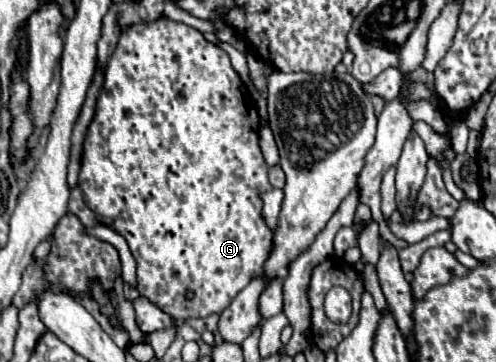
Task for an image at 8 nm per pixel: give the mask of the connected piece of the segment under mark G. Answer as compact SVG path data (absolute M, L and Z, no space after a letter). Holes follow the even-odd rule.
M167 18L133 24L127 32L123 32L115 52L107 62L105 82L101 88L101 104L97 100L95 118L89 124L83 142L79 188L83 192L87 208L95 214L95 218L127 240L127 246L137 262L137 290L141 296L145 296L157 308L161 308L177 320L221 314L221 310L225 310L225 306L229 306L229 302L249 284L249 274L253 274L253 270L261 270L261 262L265 262L265 250L269 250L269 242L273 238L271 228L265 224L261 216L263 200L257 196L259 192L271 190L267 178L267 164L259 148L259 114L255 100L247 92L239 74L233 70L229 54L205 40L205 36L199 30L183 22L171 22ZM185 290L193 290L195 298L187 300Z

